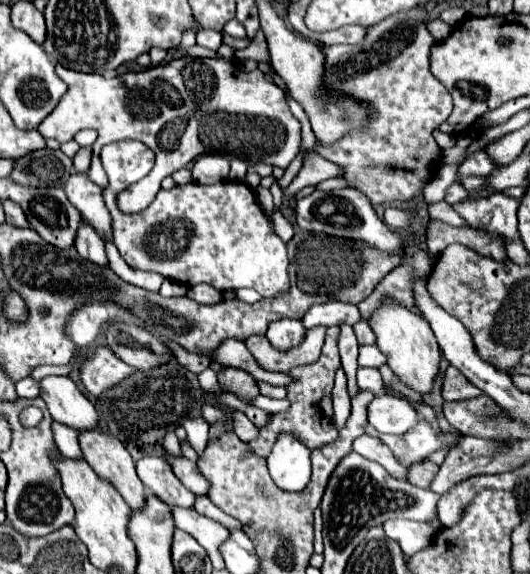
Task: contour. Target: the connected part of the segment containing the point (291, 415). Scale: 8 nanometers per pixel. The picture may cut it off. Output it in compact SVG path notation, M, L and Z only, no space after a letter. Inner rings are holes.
M329 327L319 361L313 363L313 365L307 365L307 367L293 367L293 369L287 371L287 375L293 377L293 383L285 385L287 399L289 399L291 407L287 411L273 413L269 417L269 421L263 427L259 427L259 437L247 443L253 453L257 453L259 457L267 457L271 453L271 447L273 447L273 443L275 443L275 439L281 431L293 433L309 449L317 449L317 447L337 439L337 429L333 425L333 407L331 407L333 377L335 377L335 371L341 367L337 339L339 339L339 327Z

